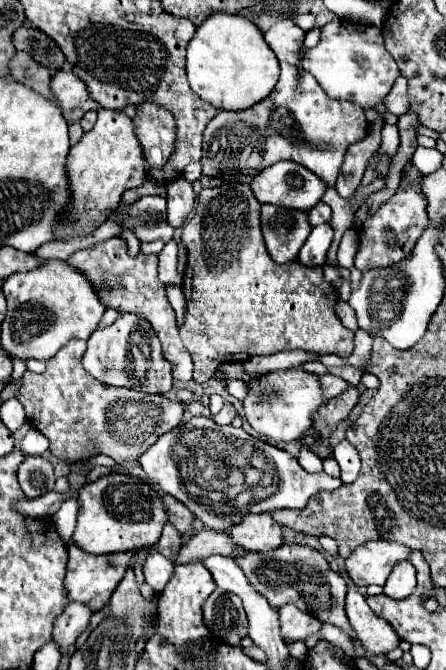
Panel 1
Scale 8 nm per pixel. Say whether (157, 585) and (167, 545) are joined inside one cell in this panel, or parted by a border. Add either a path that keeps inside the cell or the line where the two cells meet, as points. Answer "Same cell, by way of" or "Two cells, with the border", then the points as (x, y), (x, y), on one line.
Two cells, with the border (155, 549), (157, 552), (159, 552), (159, 554), (162, 554), (163, 556), (169, 558), (169, 560), (174, 561)

